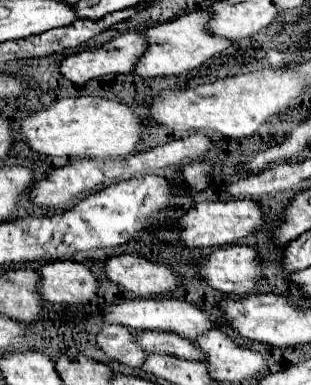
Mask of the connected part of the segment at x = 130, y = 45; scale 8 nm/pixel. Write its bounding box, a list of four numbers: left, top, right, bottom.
[60,32,148,84]

